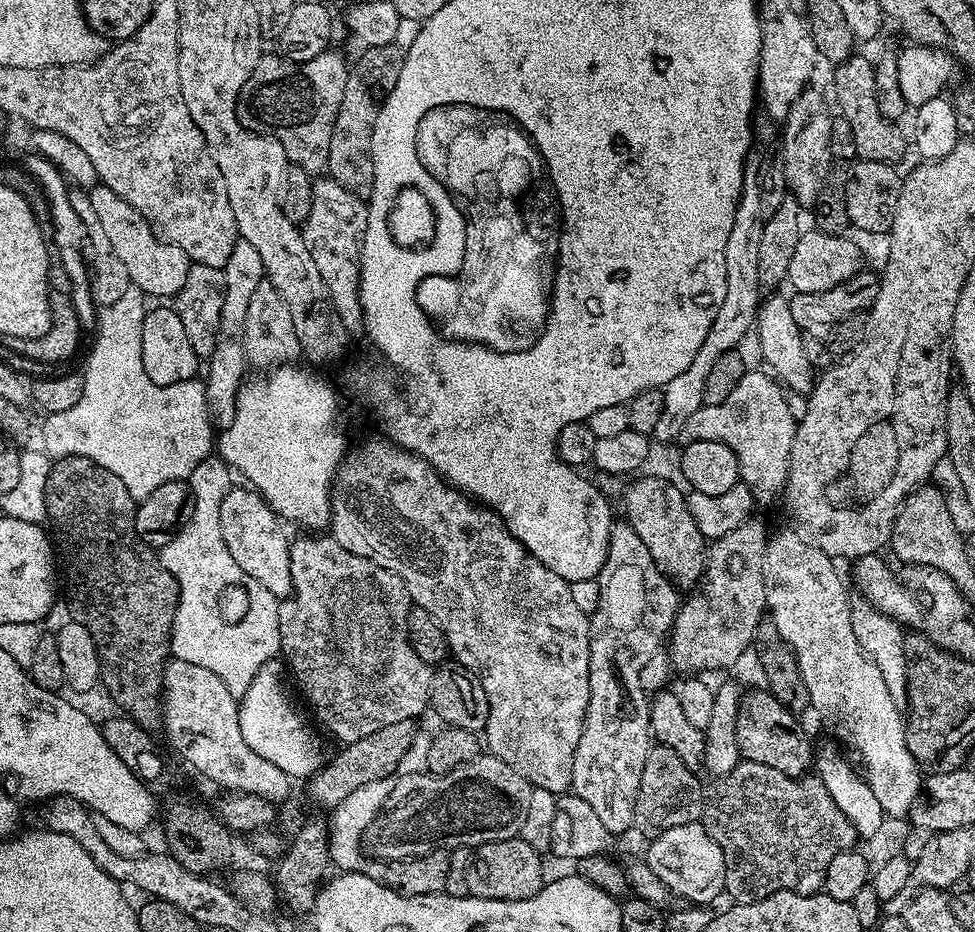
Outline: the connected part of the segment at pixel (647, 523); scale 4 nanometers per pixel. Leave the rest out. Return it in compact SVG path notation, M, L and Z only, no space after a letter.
M641 475L639 478L641 480L636 480L632 485L625 487L622 492L622 497L624 496L624 512L626 515L627 523L631 524L632 529L638 534L638 538L642 538L642 542L646 542L646 550L650 550L650 558L654 558L654 562L659 566L660 569L664 571L664 575L668 577L669 580L672 581L673 584L676 585L677 589L685 590L684 588L688 588L687 590L692 590L697 587L700 583L700 577L704 574L704 561L706 559L706 538L700 531L698 530L698 526L694 522L694 518L690 514L690 510L688 509L688 501L686 499L685 493L682 491L680 493L681 485L679 483L671 484L668 480L663 480L660 476L644 476Z

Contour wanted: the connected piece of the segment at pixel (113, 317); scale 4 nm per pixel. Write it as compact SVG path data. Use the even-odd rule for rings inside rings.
M129 286L126 294L114 302L100 308L95 324L96 341L88 352L88 361L82 367L84 385L82 398L78 398L78 406L70 406L70 410L53 412L44 424L43 451L49 457L85 456L98 466L106 466L122 482L126 482L126 490L136 501L142 501L158 486L171 480L187 481L188 476L214 452L214 421L208 413L208 403L204 397L204 385L199 379L174 382L173 385L155 385L146 376L142 362L142 324L146 313L146 297L139 288Z

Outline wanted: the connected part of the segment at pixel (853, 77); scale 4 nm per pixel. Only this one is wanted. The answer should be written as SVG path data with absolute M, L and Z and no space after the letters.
M853 54L837 65L834 72L834 94L839 106L839 113L846 118L854 135L857 157L866 161L886 162L887 164L901 163L906 150L910 148L907 133L895 121L882 118L879 113L878 100L874 95L873 61L859 54Z

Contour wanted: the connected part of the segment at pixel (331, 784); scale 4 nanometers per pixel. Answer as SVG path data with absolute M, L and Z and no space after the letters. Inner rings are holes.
M416 720L394 722L394 726L382 726L382 730L366 734L366 738L358 738L358 742L343 745L339 749L341 752L329 755L326 762L321 764L320 769L307 781L308 792L312 795L313 802L320 808L331 810L338 807L349 794L354 794L358 786L395 777L417 731Z

